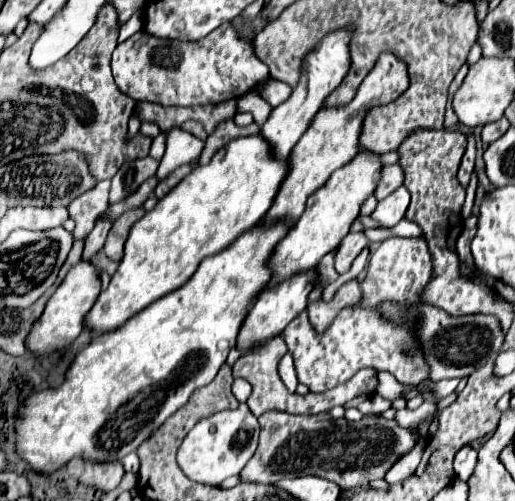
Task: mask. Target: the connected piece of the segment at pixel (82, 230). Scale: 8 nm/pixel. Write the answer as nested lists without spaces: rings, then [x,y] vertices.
[[[98,181],[94,189],[86,191],[82,197],[76,197],[68,205],[68,215],[76,221],[76,229],[72,231],[74,241],[84,241],[92,231],[98,215],[108,209],[108,193],[110,181]]]

